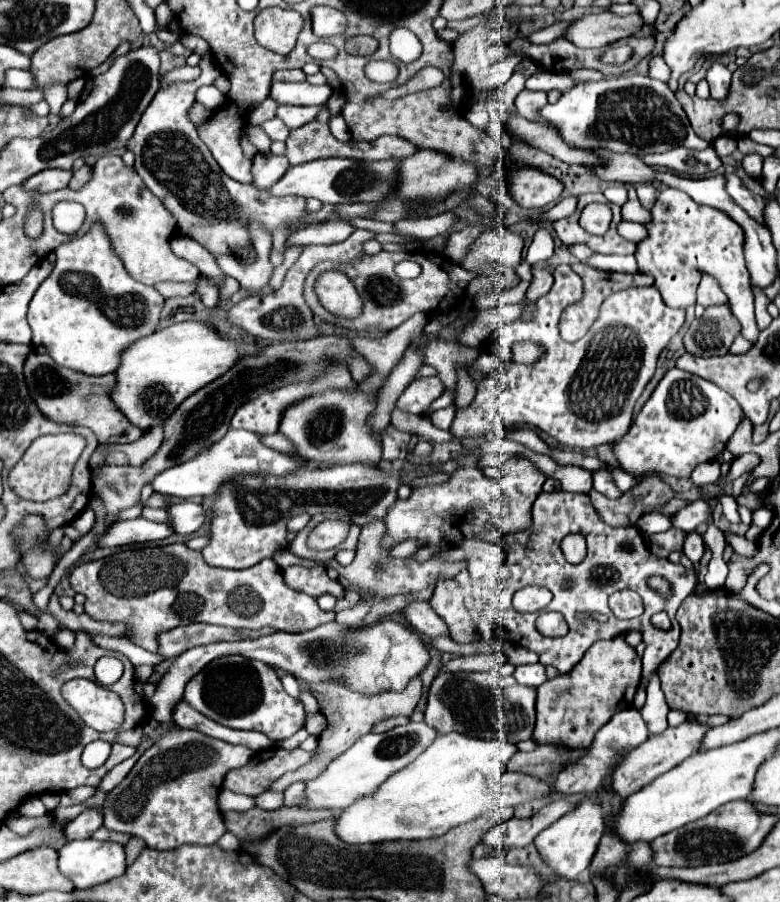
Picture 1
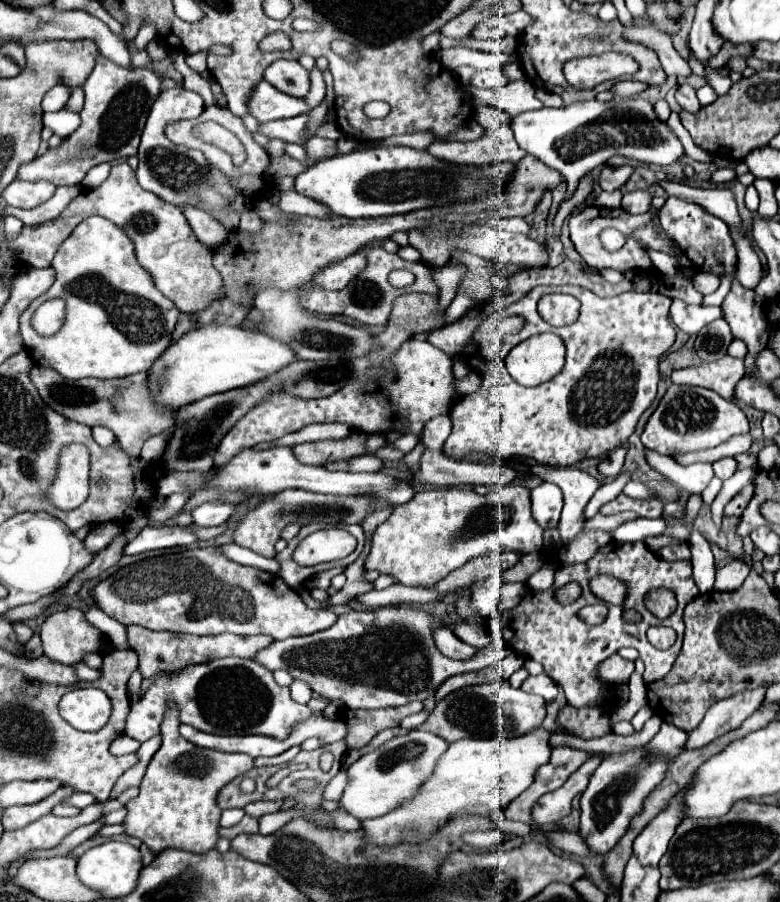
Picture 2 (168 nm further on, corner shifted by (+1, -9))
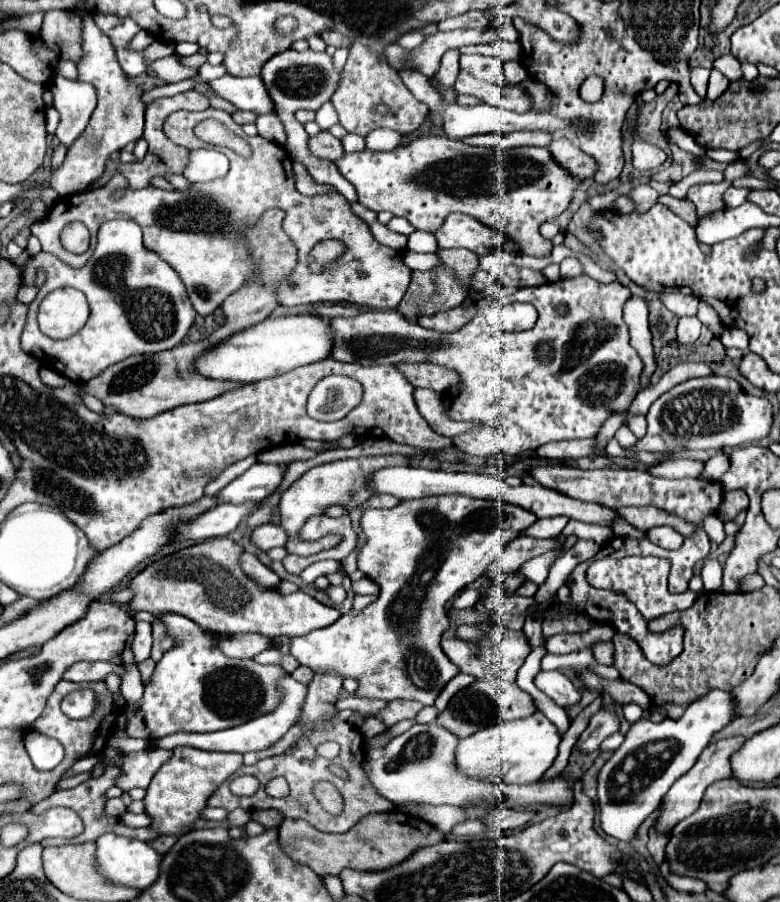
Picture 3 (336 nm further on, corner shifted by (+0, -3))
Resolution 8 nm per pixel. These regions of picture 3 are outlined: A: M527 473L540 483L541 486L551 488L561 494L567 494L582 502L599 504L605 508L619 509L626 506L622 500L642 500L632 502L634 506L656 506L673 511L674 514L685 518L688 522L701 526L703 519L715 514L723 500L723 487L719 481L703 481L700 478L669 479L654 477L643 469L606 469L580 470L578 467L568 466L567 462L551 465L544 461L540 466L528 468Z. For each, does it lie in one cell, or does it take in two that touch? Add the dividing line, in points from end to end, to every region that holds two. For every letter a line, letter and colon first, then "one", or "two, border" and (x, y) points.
A: one

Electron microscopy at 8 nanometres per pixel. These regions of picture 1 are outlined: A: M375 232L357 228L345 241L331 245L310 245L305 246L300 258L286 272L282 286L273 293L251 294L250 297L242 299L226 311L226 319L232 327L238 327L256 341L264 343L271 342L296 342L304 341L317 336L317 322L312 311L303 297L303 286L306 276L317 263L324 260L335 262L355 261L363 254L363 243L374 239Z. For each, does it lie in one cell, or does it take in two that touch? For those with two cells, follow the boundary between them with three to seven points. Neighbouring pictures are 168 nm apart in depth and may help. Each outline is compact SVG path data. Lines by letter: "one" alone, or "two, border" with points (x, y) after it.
A: one

